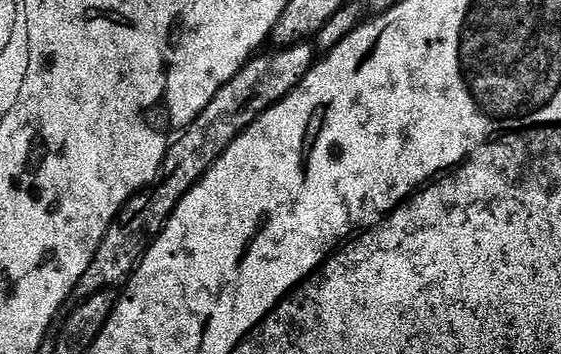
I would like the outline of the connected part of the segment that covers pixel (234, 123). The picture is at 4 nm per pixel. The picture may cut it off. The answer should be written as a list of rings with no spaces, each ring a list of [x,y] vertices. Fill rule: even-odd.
[[[311,41],[281,46],[272,53],[276,54],[261,53],[249,58],[229,82],[214,92],[214,100],[202,108],[195,122],[169,146],[155,182],[124,205],[119,218],[106,232],[102,244],[98,244],[98,252],[94,252],[90,268],[86,268],[82,280],[78,280],[76,285],[74,294],[77,299],[94,296],[94,292],[99,290],[123,287],[144,259],[144,253],[164,231],[169,216],[178,208],[186,192],[193,190],[203,180],[207,170],[219,160],[222,152],[226,152],[226,148],[230,148],[230,144],[243,130],[250,128],[254,120],[261,118],[274,104],[294,92],[294,88],[302,84],[302,80],[318,61],[318,51]]]

